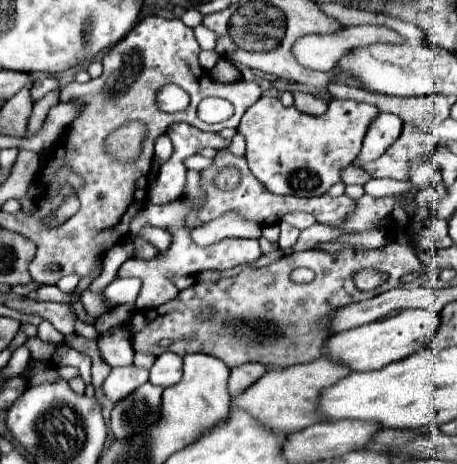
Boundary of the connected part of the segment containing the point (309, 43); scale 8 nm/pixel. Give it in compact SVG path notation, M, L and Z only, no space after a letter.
M361 25L361 27L343 27L341 31L335 31L331 35L305 35L301 39L295 41L293 45L293 55L299 61L299 65L309 67L313 71L331 71L335 67L335 63L341 59L341 55L345 55L351 47L363 47L363 45L371 45L371 43L407 43L397 31L389 29L389 27L381 27L381 25Z

